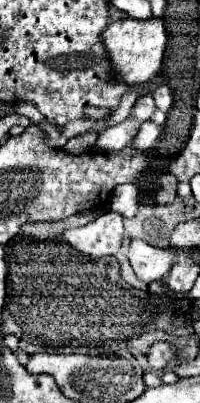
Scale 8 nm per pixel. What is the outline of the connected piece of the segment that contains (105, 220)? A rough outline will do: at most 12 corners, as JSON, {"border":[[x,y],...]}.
{"border":[[111,210],[64,233],[90,257],[116,255],[123,217]]}

